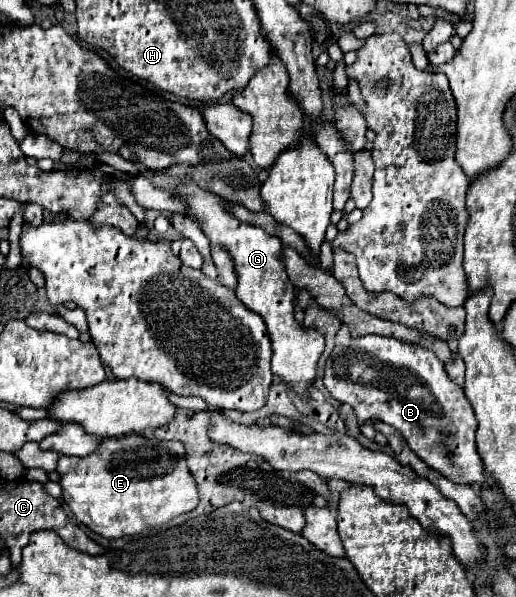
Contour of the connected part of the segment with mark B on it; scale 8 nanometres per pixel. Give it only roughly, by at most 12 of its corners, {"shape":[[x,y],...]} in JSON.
{"shape":[[352,338],[324,384],[456,484],[486,486],[472,404],[434,352]]}

